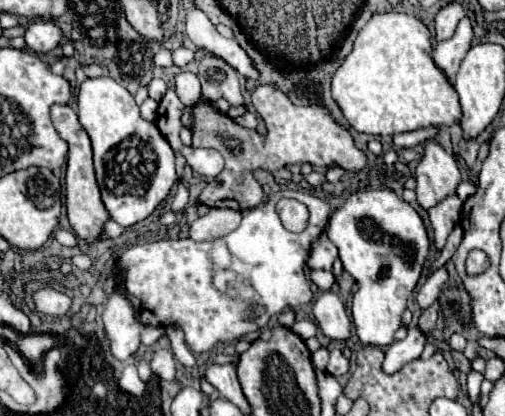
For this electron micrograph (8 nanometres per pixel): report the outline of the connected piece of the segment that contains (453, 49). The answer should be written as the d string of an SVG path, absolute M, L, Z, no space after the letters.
M465 16L459 22L453 38L437 42L433 50L433 62L447 76L449 84L455 84L455 74L459 70L459 64L463 62L463 56L467 54L467 48L471 48L471 40L473 40L473 28L469 18Z

